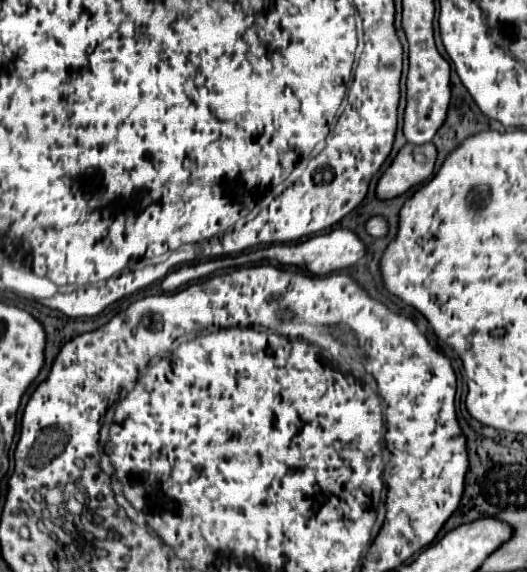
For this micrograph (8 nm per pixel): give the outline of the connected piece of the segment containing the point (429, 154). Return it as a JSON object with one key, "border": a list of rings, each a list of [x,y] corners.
{"border":[[[406,143],[392,161],[392,165],[386,169],[386,173],[382,175],[382,179],[378,181],[376,195],[380,199],[392,199],[426,181],[434,173],[436,155],[438,153],[434,151],[432,143],[428,145]]]}

